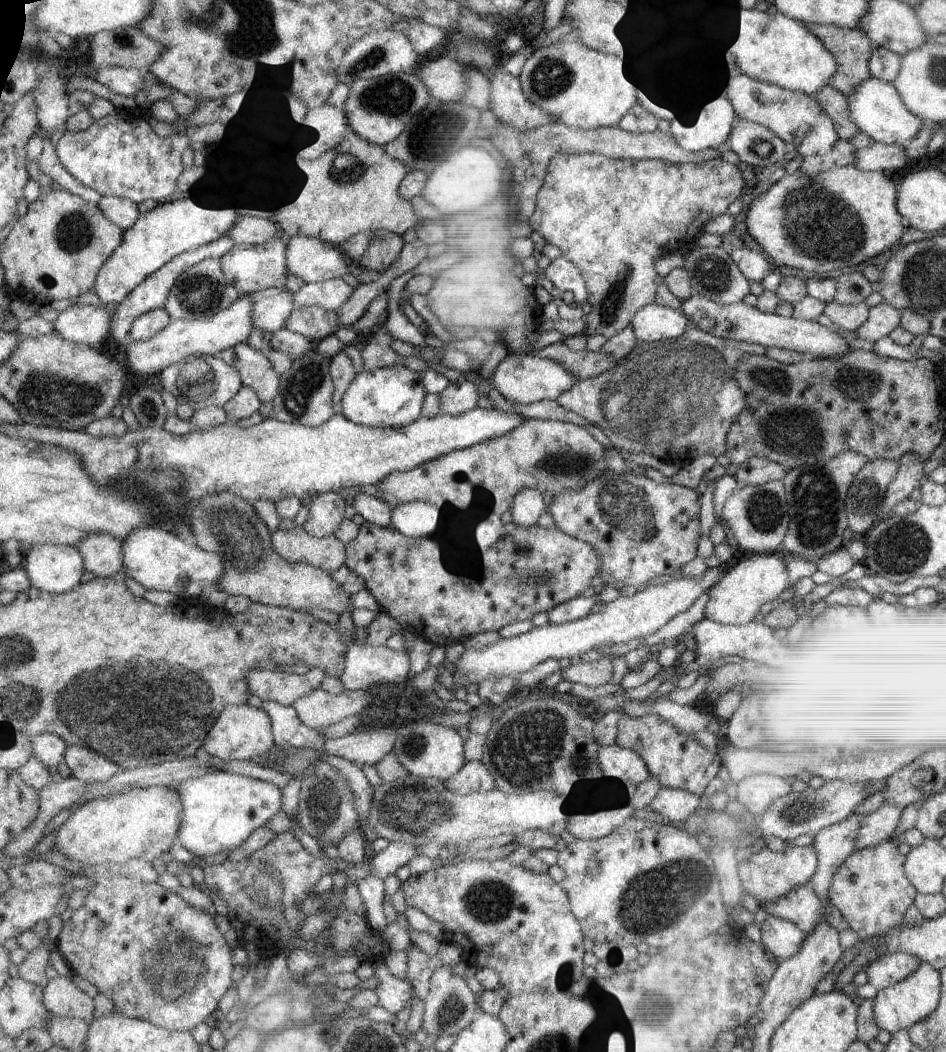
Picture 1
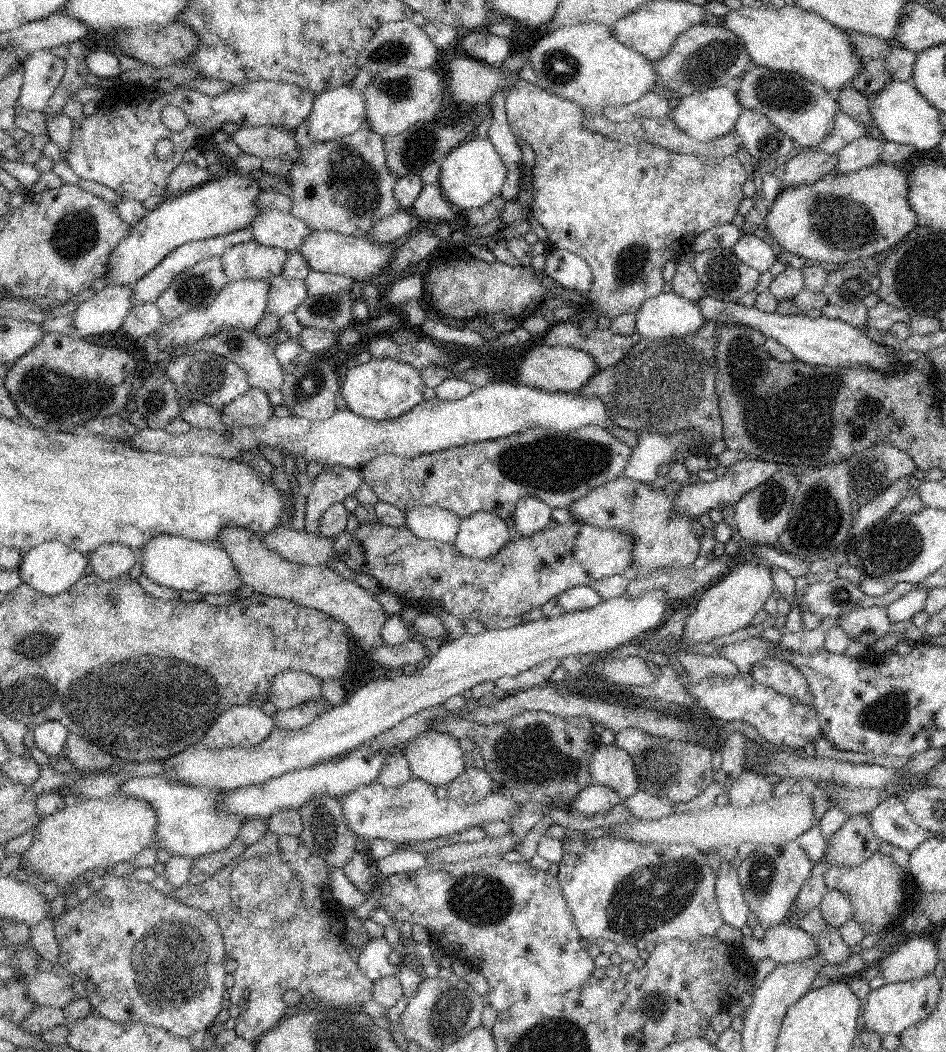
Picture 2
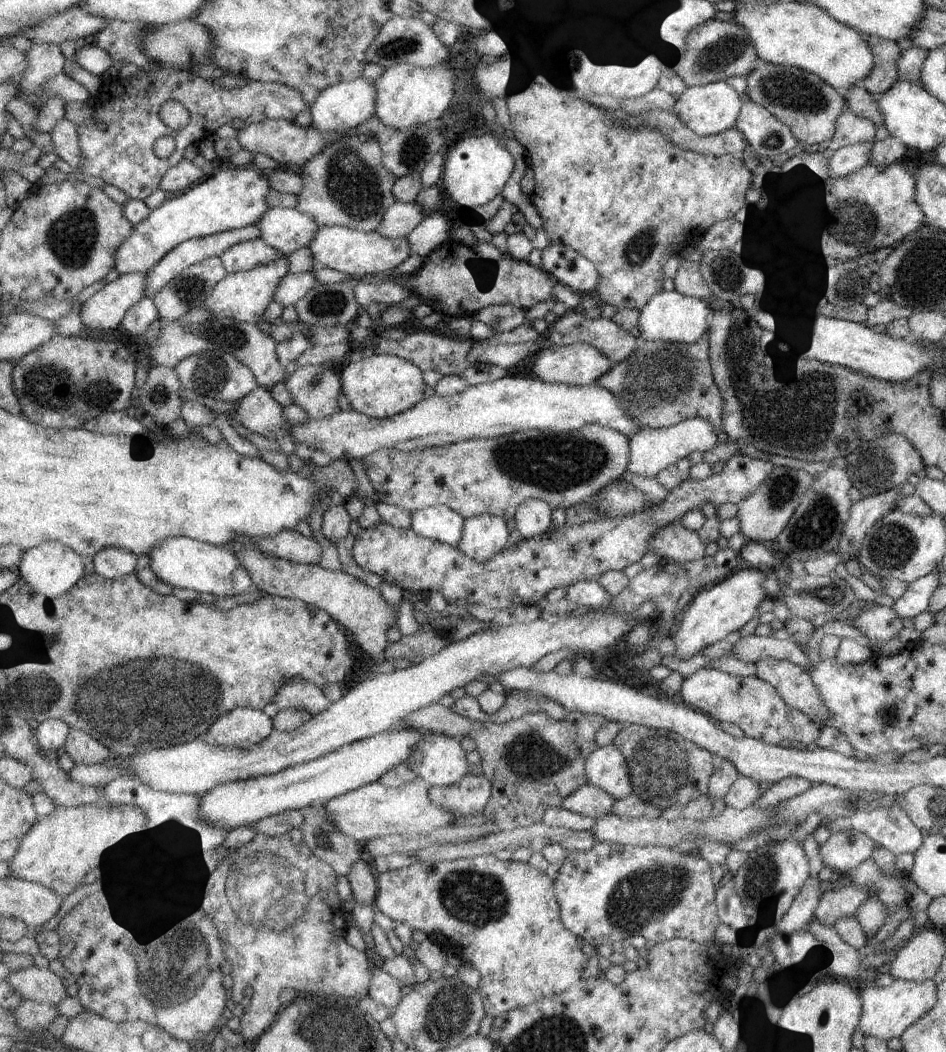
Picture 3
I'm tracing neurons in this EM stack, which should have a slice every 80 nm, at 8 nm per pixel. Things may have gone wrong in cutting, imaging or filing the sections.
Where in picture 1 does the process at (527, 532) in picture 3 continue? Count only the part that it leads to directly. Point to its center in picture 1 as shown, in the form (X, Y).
(529, 507)

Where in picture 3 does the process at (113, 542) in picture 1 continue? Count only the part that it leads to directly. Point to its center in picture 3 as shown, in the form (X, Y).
(113, 563)

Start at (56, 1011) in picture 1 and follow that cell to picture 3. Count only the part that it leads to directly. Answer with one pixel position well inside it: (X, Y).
(35, 984)

